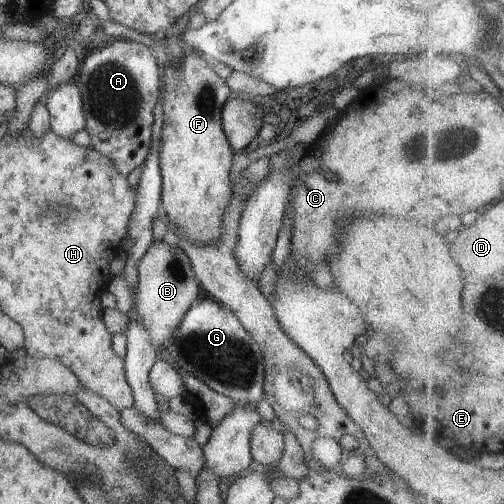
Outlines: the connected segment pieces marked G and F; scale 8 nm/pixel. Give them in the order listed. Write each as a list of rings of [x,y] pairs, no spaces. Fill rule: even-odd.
[[[209,298],[198,299],[187,307],[168,340],[162,342],[157,355],[182,373],[201,379],[211,390],[232,401],[259,404],[262,398],[264,358],[259,345],[251,340],[229,309]]]
[[[186,48],[185,54],[181,58],[182,62],[178,63],[177,67],[169,62],[167,68],[165,68],[163,72],[163,126],[160,134],[160,149],[158,152],[160,175],[162,178],[160,190],[160,210],[163,211],[163,219],[166,221],[167,225],[173,225],[178,228],[180,232],[180,239],[185,238],[187,241],[191,241],[197,245],[217,245],[218,243],[220,244],[220,236],[222,233],[222,216],[224,210],[230,203],[230,198],[232,197],[232,188],[229,184],[229,168],[231,166],[231,157],[234,152],[229,146],[225,133],[223,132],[220,115],[221,107],[227,100],[227,97],[231,96],[231,92],[229,88],[227,88],[225,81],[213,72],[213,69],[211,68],[212,62],[204,57],[200,52],[197,52],[197,50],[192,50],[193,48]]]

